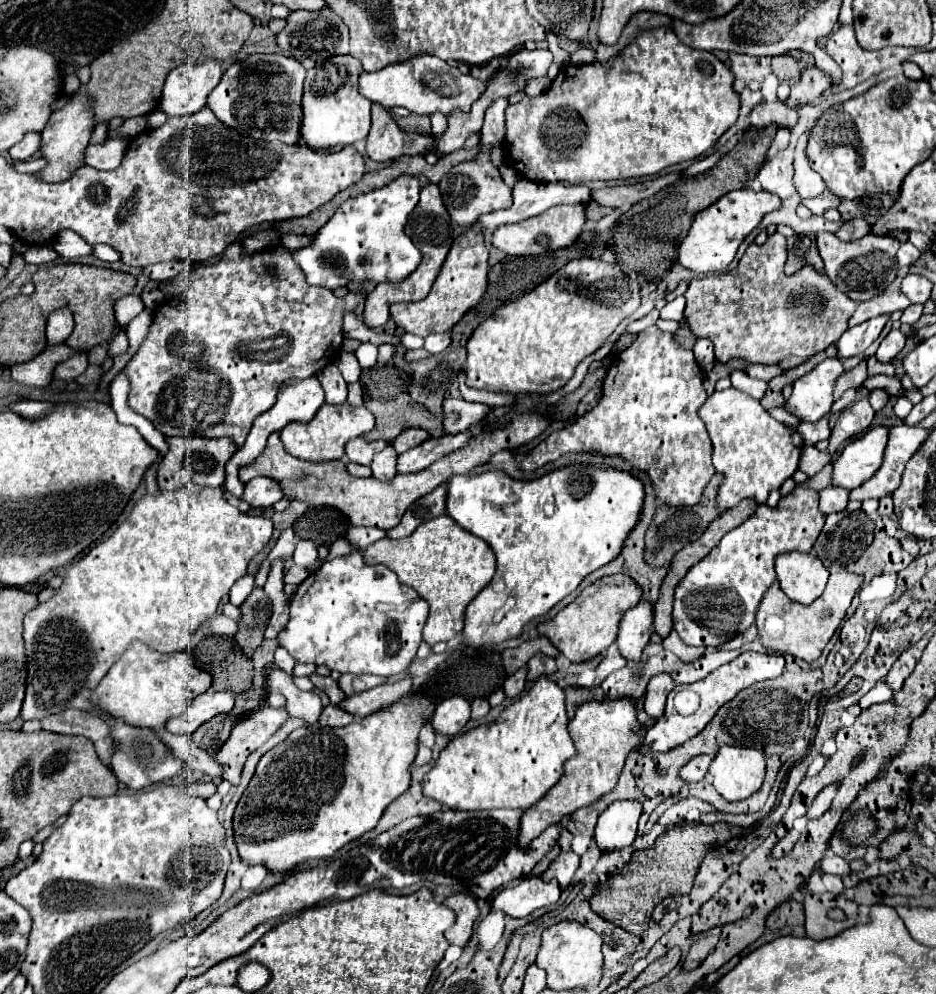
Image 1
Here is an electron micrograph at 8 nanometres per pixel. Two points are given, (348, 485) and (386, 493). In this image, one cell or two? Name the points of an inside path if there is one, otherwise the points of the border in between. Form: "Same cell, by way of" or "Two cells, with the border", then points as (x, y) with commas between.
Same cell, by way of (367, 493)

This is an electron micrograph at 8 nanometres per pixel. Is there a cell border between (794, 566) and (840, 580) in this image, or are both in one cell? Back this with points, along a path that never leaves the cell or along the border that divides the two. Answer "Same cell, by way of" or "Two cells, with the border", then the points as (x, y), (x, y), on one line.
Two cells, with the border (776, 580), (779, 582), (783, 593), (789, 599), (803, 605), (810, 605), (824, 593), (831, 570)

